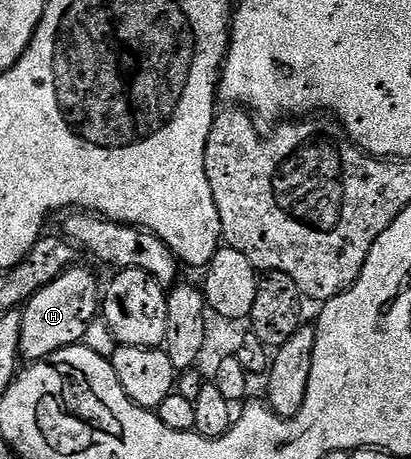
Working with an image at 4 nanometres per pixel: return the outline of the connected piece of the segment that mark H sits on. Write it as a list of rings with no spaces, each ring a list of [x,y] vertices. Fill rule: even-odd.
[[[79,268],[67,269],[22,306],[19,355],[24,362],[42,361],[51,353],[80,344],[86,338],[89,327],[100,316],[101,281],[99,285],[98,279],[89,270]]]

